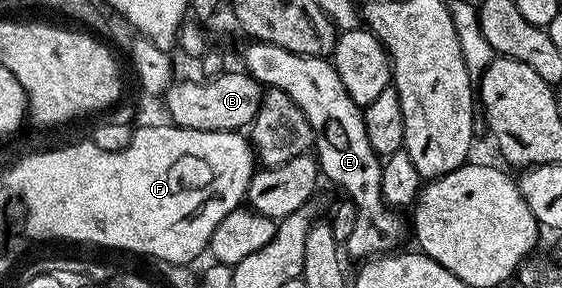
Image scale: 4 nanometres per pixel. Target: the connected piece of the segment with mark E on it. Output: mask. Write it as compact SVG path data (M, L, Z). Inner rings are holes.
M248 42L243 51L243 63L247 74L263 84L264 88L285 93L305 113L313 132L313 151L317 156L319 170L324 180L328 179L335 187L340 187L346 198L353 201L357 209L357 225L353 225L353 233L349 233L345 244L345 251L358 261L366 261L380 253L391 253L403 239L403 219L398 210L387 206L381 193L381 173L383 172L383 159L369 145L369 133L365 133L365 121L362 110L349 97L341 77L337 73L334 62L327 57L309 57L301 53L289 53L289 49L281 49L281 45Z

